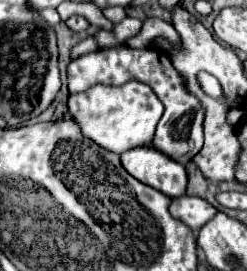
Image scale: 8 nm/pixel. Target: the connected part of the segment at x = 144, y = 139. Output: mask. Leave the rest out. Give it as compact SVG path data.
M130 81L122 87L94 85L82 93L68 95L68 113L78 123L80 131L102 149L114 153L124 153L138 145L150 145L162 111L164 107L160 99L140 81Z

